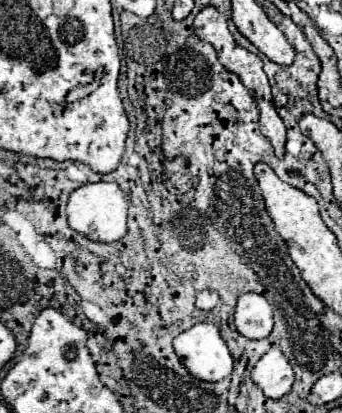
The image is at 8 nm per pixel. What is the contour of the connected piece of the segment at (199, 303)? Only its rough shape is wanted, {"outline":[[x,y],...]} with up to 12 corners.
{"outline":[[198,292],[196,308],[212,310],[218,306],[218,294]]}

